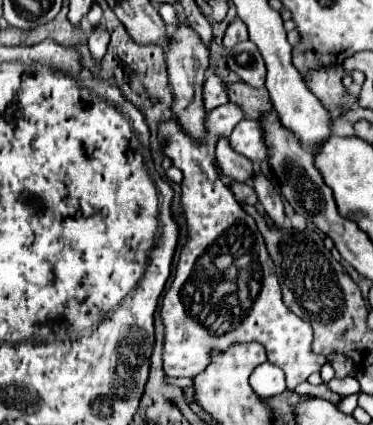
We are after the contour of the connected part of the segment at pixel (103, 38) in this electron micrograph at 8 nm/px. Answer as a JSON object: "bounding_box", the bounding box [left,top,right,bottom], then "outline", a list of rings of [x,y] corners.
{"bounding_box":[89,24,109,60],"outline":[[[97,24],[93,30],[91,30],[91,36],[89,36],[89,50],[91,54],[99,60],[103,56],[103,52],[107,50],[107,44],[109,44],[109,36],[107,36],[107,28],[105,24]]]}

